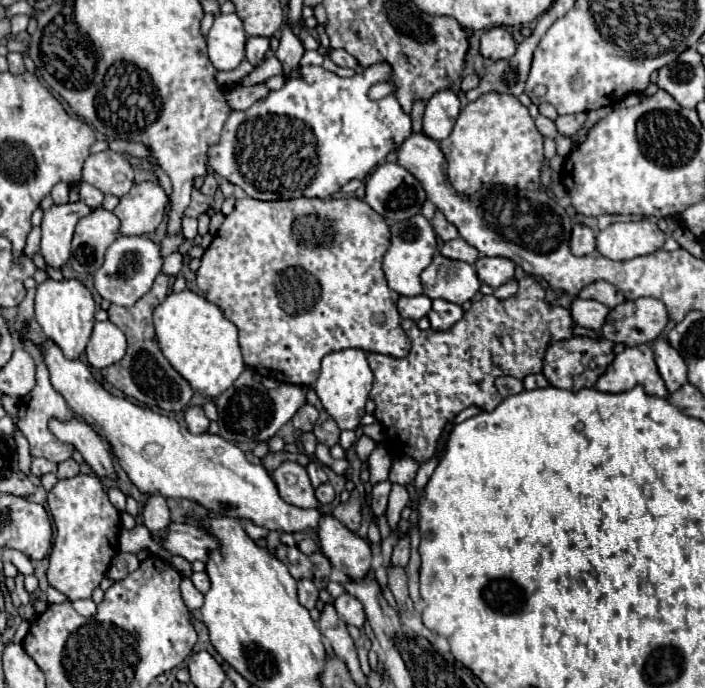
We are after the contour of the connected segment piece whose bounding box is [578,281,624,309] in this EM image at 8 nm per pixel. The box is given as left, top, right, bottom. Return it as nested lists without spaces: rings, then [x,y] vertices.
[[[596,281],[596,283],[588,285],[588,287],[584,287],[578,297],[600,301],[600,303],[604,303],[610,309],[614,309],[616,305],[620,305],[624,301],[624,295],[614,285],[610,285],[606,281]]]

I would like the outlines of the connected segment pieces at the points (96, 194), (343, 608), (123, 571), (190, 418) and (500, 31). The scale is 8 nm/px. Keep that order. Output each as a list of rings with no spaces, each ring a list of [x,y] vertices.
[[[80,183],[80,201],[84,201],[88,207],[100,207],[102,205],[102,193],[96,189],[96,187],[92,187],[90,183]]]
[[[344,593],[340,595],[336,601],[334,601],[334,607],[338,611],[338,617],[348,623],[348,625],[354,625],[354,627],[362,627],[364,621],[366,621],[366,615],[364,615],[364,607],[362,603],[350,595],[350,593]]]
[[[118,553],[114,559],[112,559],[112,565],[108,569],[108,577],[116,579],[116,581],[122,581],[126,575],[134,573],[138,569],[140,561],[136,559],[136,555],[132,553]]]
[[[188,407],[184,413],[184,421],[186,421],[190,433],[206,433],[208,425],[210,425],[202,407]]]
[[[492,27],[480,37],[480,55],[492,61],[510,59],[516,51],[516,41],[504,27]]]

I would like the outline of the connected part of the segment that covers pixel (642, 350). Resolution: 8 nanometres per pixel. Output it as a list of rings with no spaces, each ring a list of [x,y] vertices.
[[[650,345],[626,347],[616,355],[608,371],[598,379],[596,389],[606,393],[624,393],[642,385],[648,395],[668,397],[668,389],[658,373]]]

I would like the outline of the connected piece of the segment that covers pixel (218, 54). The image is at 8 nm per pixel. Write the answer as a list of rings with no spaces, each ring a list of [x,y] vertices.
[[[236,13],[218,15],[206,37],[208,57],[218,71],[232,71],[244,59],[246,33]]]

